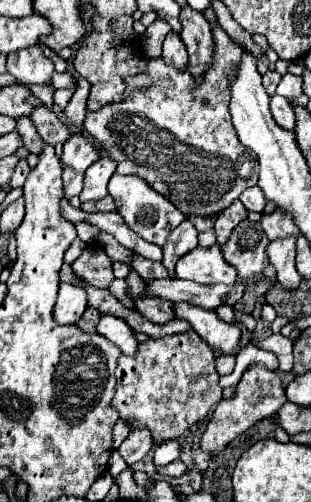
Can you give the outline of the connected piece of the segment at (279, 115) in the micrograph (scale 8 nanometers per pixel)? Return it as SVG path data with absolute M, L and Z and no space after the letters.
M273 94L271 96L271 114L279 126L283 126L285 130L295 130L295 112L287 98Z

